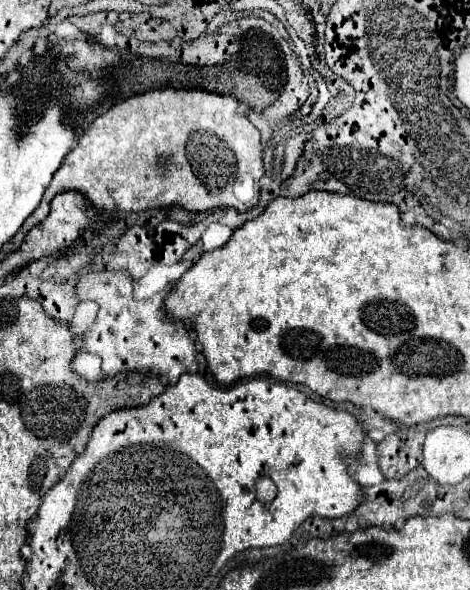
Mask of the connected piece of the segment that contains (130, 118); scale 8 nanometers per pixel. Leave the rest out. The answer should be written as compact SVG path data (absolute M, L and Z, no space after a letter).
M182 89L148 91L112 105L90 123L78 145L64 157L42 197L40 207L24 221L24 227L34 227L40 223L50 211L52 197L64 191L78 191L100 213L142 213L152 207L184 207L188 211L234 207L244 213L258 203L258 181L262 175L260 133L246 119L246 107L242 107L242 103L234 97Z

